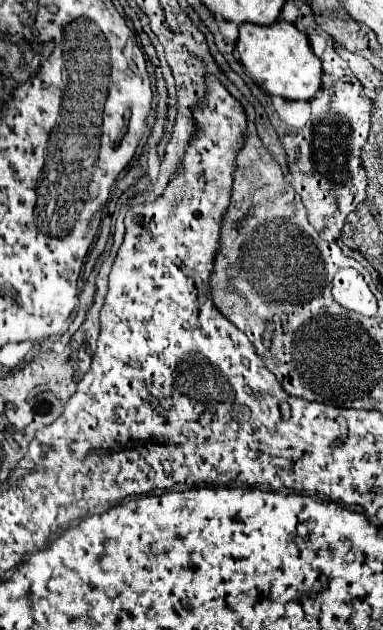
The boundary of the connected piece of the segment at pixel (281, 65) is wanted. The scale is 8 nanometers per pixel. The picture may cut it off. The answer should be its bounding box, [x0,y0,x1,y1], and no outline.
[236,20,322,100]

